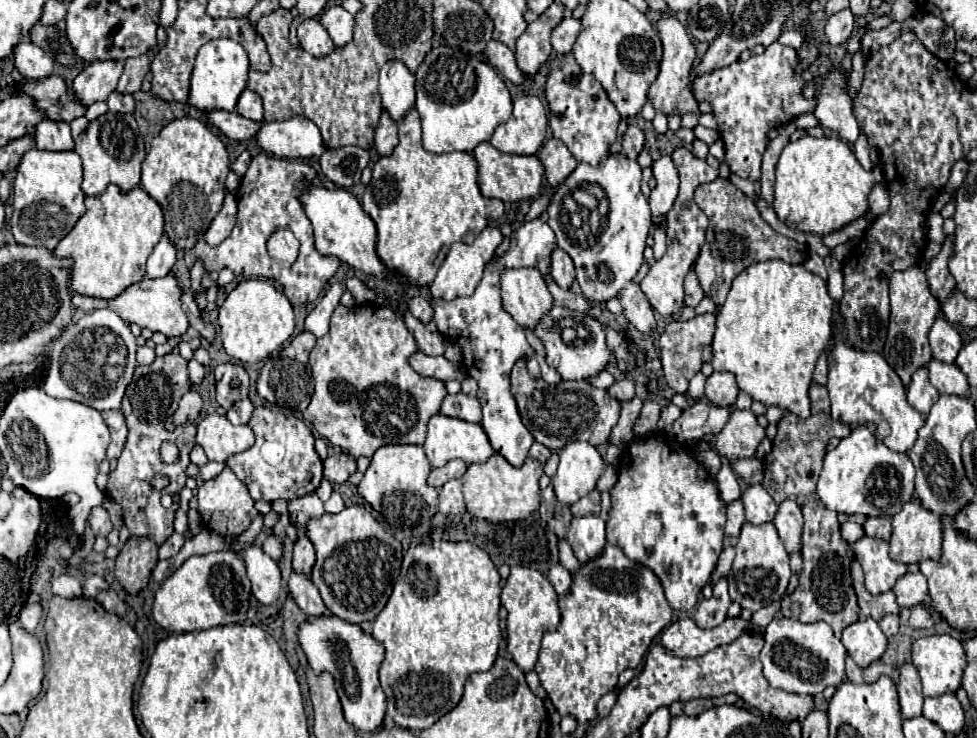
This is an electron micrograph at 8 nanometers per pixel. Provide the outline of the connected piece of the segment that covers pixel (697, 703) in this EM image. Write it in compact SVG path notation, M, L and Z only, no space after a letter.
M689 700L683 704L683 714L687 716L697 716L705 710L705 700Z

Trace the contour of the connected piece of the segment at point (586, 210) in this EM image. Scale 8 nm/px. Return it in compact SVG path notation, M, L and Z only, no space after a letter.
M609 154L599 166L589 166L585 162L579 162L577 168L565 178L563 184L557 186L553 196L549 198L547 206L549 220L547 224L557 236L557 246L563 248L577 268L577 282L583 292L583 296L591 302L607 302L609 298L617 296L621 300L621 308L625 318L643 334L651 334L655 328L655 312L649 304L647 296L641 292L639 284L635 284L635 276L639 268L643 266L643 250L645 240L651 228L651 208L647 198L641 192L641 166L637 160L629 160L623 154Z

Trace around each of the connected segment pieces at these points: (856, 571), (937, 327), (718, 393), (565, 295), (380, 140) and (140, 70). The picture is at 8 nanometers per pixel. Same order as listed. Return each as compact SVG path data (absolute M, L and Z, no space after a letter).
M853 560L853 564L851 564L851 576L853 576L853 586L855 586L855 592L857 592L857 600L859 600L863 616L881 618L883 614L899 614L901 608L897 608L893 592L887 592L887 594L881 594L881 596L871 596L865 590L863 570L861 570L857 560Z
M939 314L931 332L929 332L929 342L931 342L931 350L933 350L933 358L941 360L941 362L955 362L959 350L961 350L961 336L959 332Z
M713 372L707 378L705 384L705 398L711 404L725 404L725 406L733 406L735 398L737 398L737 382L735 376L731 372Z
M547 278L547 288L553 294L555 306L565 306L575 312L587 312L591 308L591 304L581 294L575 294L573 290L561 290L551 278Z
M387 110L381 112L379 124L375 128L375 146L381 156L389 156L389 152L393 152L397 146L397 122L387 114Z
M159 25L157 30L157 44L153 48L149 48L145 54L141 56L135 56L135 58L127 58L125 60L125 68L123 68L123 74L119 78L119 86L117 86L117 92L121 94L133 94L141 88L141 82L145 78L145 74L151 70L151 62L155 60L157 52L165 46L167 42L167 32L165 28Z

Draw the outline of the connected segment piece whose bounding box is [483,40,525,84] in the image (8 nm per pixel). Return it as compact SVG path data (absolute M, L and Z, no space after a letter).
M489 40L483 54L487 56L489 64L495 66L497 72L499 72L501 76L505 76L507 80L511 80L511 82L515 82L515 84L521 84L521 82L525 80L525 74L517 68L515 54L513 54L505 44L501 44L499 40Z

